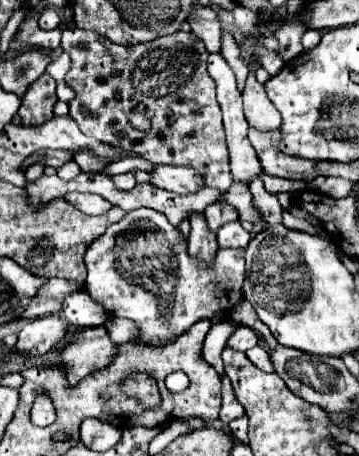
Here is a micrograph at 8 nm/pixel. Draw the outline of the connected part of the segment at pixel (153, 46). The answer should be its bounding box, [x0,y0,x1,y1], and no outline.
[61,26,233,190]

